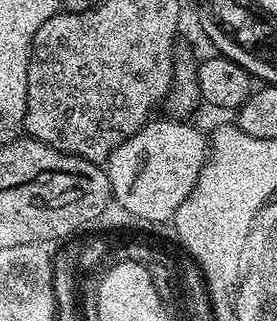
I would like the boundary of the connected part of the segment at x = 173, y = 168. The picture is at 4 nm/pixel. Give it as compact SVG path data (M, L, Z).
M153 118L138 133L122 141L106 164L115 206L148 223L164 223L167 219L169 222L175 216L178 205L190 197L210 150L209 136L203 135L194 124L167 118Z

